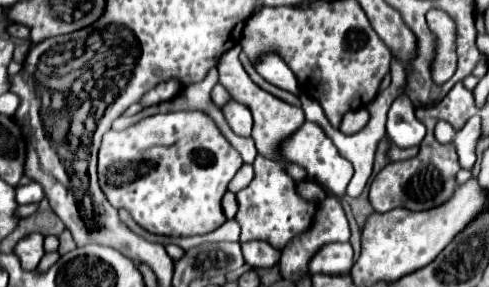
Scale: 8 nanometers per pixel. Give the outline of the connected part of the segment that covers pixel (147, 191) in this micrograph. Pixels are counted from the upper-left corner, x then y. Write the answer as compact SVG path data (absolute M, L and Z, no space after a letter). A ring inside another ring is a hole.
M177 111L147 117L125 131L105 133L99 147L97 175L107 201L111 201L115 209L129 211L135 223L139 223L145 231L167 237L191 237L211 233L227 221L221 209L221 199L241 165L241 155L233 151L229 141L205 113Z

